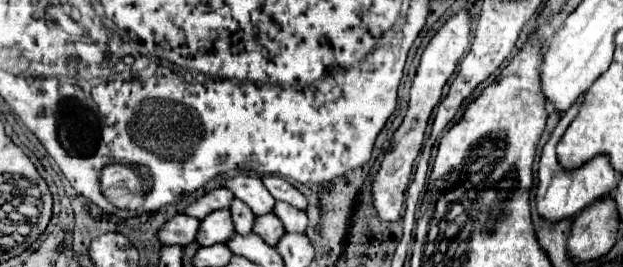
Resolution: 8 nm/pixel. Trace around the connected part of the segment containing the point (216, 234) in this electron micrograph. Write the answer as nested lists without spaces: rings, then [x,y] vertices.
[[[218,209],[218,213],[210,213],[210,217],[202,219],[196,241],[202,247],[210,247],[214,243],[226,243],[234,235],[234,223],[230,209]]]

